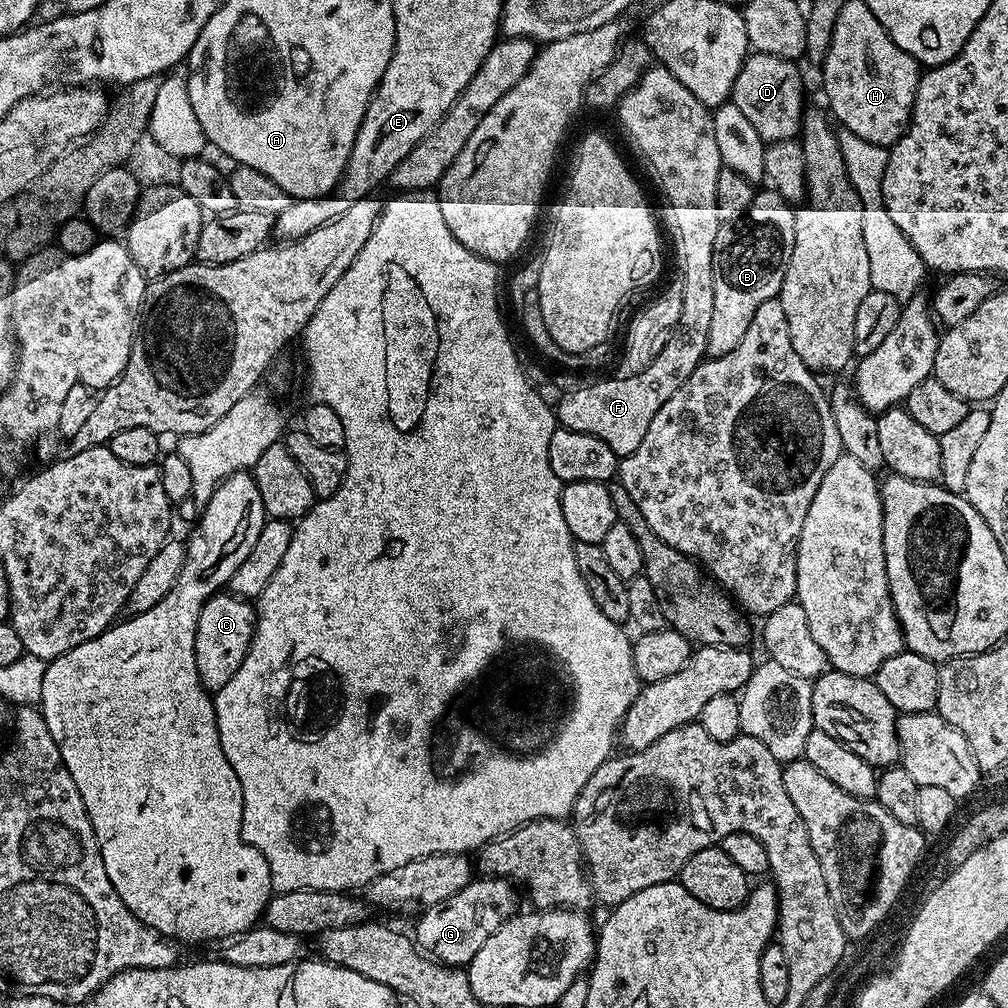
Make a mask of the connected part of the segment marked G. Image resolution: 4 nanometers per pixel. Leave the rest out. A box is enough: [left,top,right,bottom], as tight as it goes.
[414,876,517,966]

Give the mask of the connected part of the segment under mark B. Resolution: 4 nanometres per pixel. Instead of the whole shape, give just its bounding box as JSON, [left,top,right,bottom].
[709,190,796,357]

